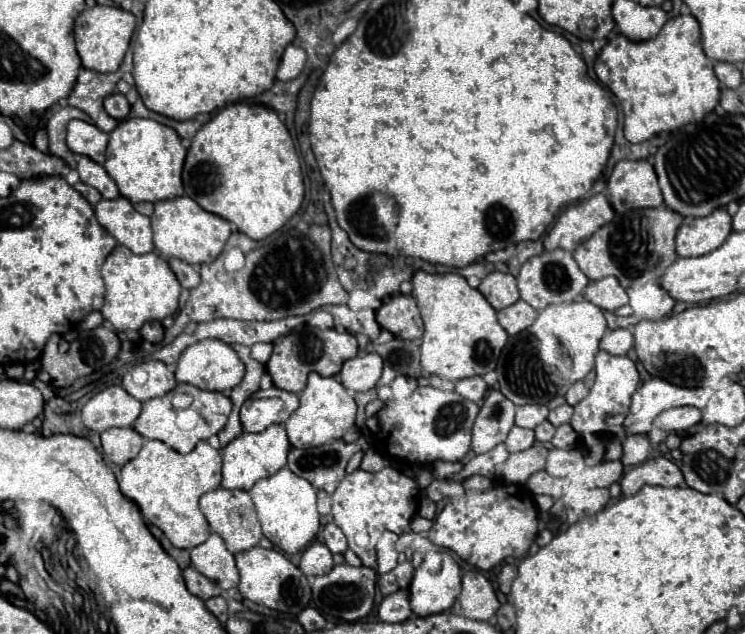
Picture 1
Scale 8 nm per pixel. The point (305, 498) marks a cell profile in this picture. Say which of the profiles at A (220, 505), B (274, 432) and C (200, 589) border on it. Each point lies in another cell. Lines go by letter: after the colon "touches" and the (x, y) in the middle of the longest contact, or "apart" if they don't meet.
A: touches (256, 513)
B: touches (265, 476)
C: apart

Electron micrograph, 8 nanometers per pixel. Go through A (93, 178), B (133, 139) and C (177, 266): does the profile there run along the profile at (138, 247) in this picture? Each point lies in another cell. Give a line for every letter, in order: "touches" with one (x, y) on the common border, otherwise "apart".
A: touches (110, 199)
B: touches (126, 198)
C: apart

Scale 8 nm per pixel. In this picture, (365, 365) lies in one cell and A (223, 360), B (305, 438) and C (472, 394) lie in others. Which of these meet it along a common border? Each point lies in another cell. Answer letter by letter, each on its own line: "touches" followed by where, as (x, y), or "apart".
A: apart
B: touches (344, 386)
C: apart

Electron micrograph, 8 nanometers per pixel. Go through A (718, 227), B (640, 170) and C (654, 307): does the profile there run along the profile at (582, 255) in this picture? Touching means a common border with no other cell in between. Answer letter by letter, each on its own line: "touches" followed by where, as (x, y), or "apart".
A: touches (675, 238)
B: touches (639, 208)
C: touches (649, 281)

